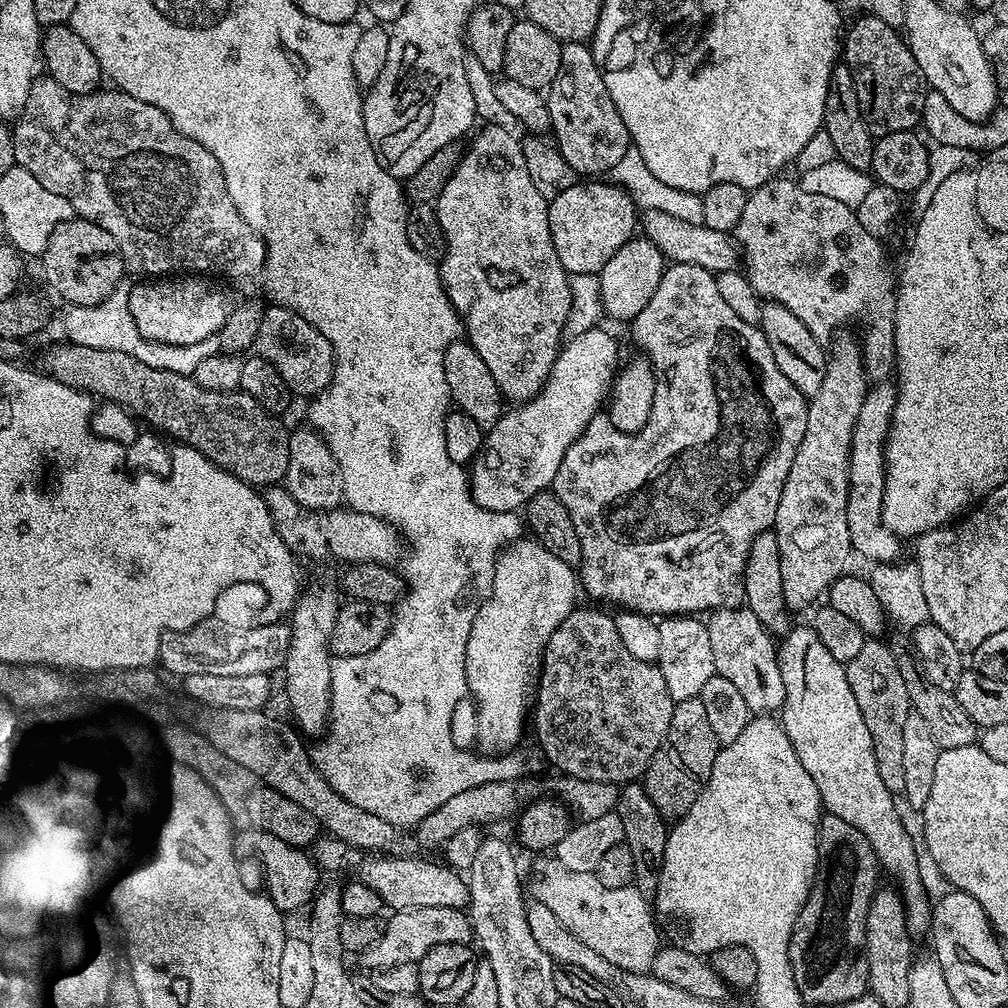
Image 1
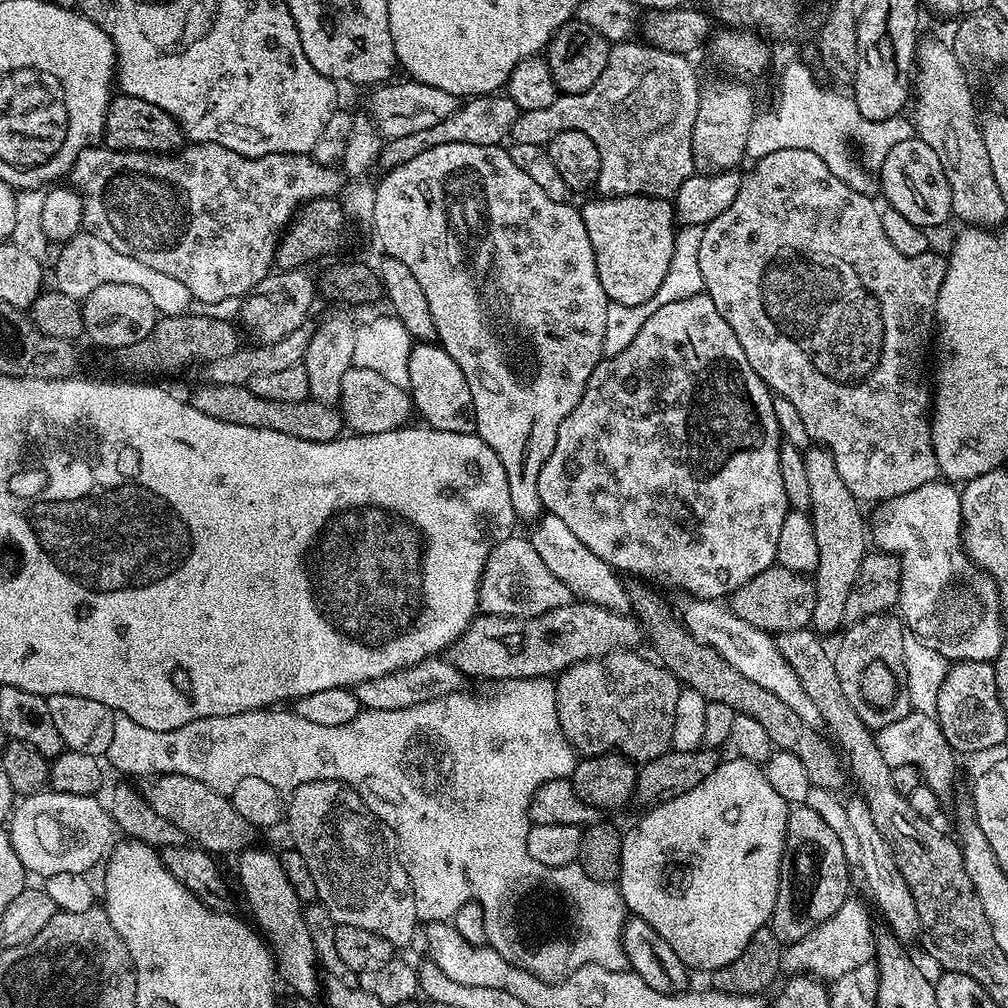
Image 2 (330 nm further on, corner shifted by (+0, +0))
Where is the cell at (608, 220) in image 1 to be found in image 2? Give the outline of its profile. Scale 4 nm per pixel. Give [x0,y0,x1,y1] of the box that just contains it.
[582,196,678,306]

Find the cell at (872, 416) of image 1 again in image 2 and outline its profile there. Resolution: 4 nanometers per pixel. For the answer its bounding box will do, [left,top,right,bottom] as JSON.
[870,478,1006,662]

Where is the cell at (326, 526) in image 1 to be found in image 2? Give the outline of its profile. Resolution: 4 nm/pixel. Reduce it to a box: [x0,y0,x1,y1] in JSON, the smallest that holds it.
[479,534,573,618]

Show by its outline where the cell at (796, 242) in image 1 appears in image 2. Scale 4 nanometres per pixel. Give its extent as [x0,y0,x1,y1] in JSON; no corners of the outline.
[696,149,948,502]

